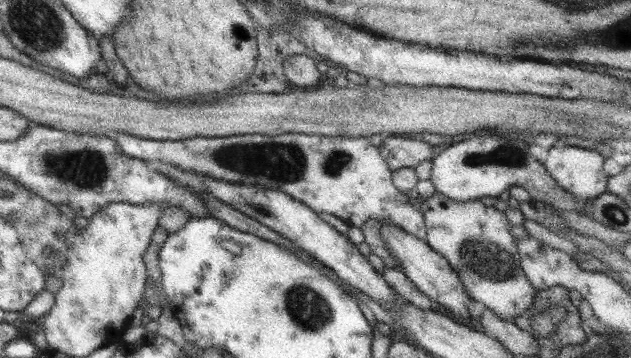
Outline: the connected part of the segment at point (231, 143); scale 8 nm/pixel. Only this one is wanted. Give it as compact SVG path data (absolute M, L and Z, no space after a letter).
M284 132L274 136L265 134L241 134L232 136L196 136L184 140L148 140L126 133L112 134L120 150L129 157L147 162L149 165L160 160L171 164L183 172L192 171L199 176L214 180L224 180L230 184L254 185L269 190L285 192L293 200L298 200L314 213L324 212L342 220L348 226L361 227L366 220L392 223L410 236L425 239L425 226L422 214L407 198L407 193L398 191L391 182L391 171L379 150L370 143L368 137L324 136Z

